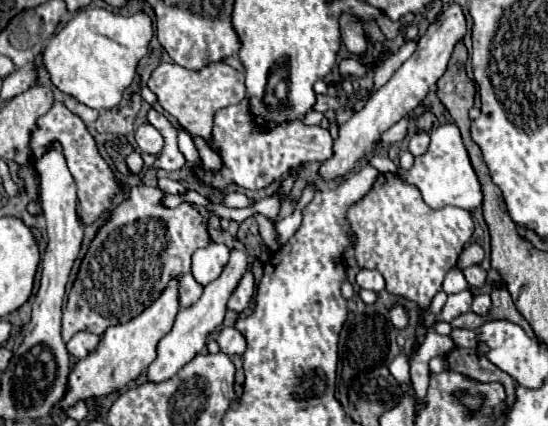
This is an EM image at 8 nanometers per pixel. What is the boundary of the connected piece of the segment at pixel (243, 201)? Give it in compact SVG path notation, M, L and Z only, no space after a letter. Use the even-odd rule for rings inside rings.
M225 193L223 199L221 199L221 205L225 205L225 207L237 207L237 209L249 207L251 203L253 203L253 201L251 201L249 197L241 195L241 193Z

